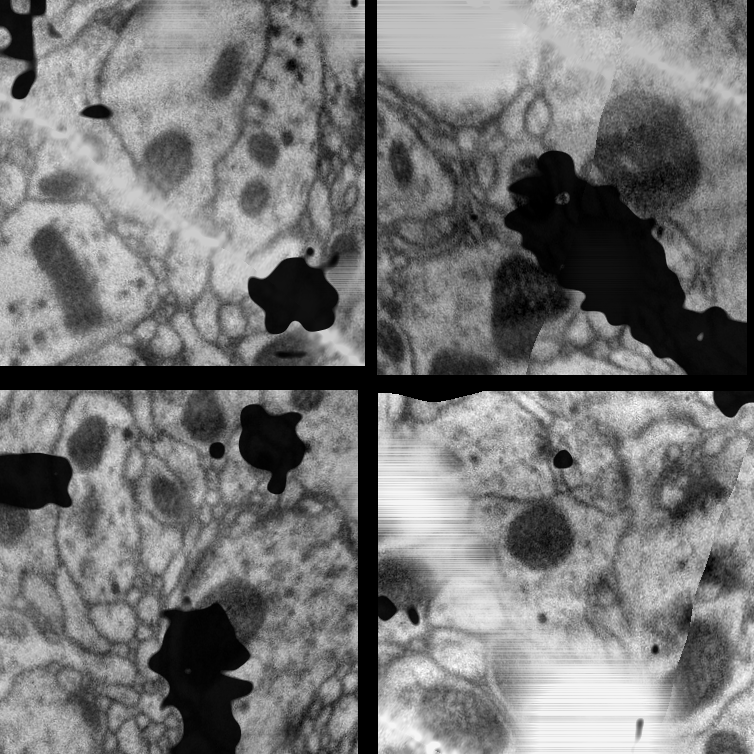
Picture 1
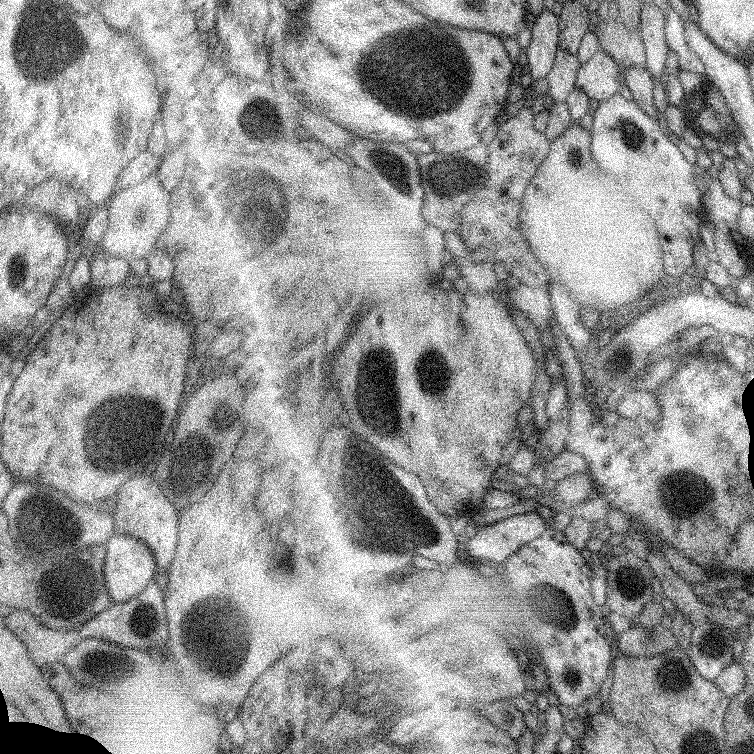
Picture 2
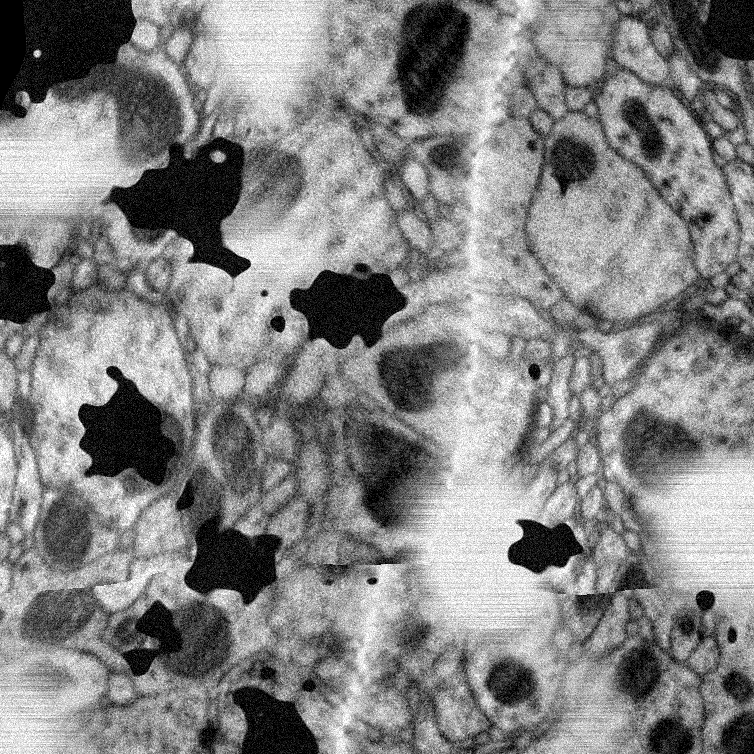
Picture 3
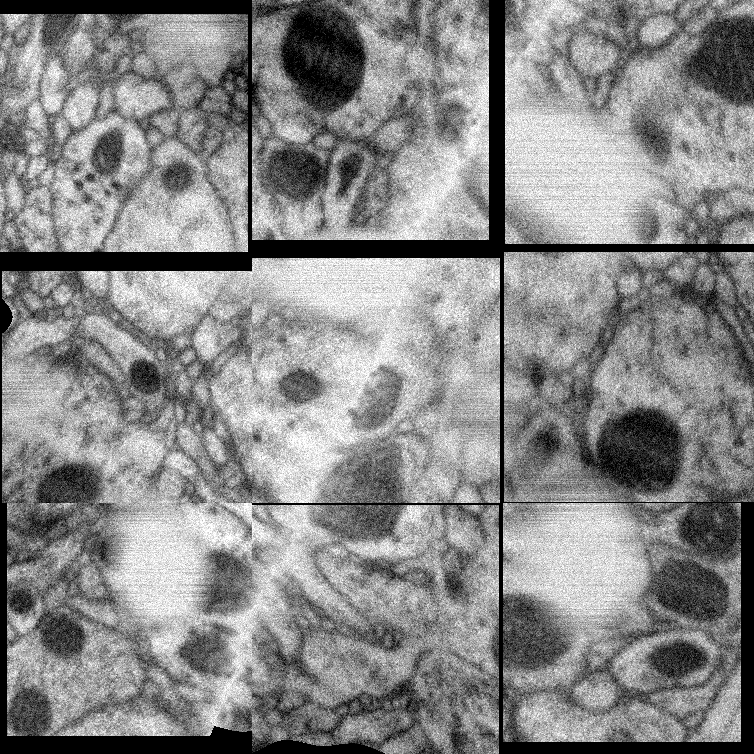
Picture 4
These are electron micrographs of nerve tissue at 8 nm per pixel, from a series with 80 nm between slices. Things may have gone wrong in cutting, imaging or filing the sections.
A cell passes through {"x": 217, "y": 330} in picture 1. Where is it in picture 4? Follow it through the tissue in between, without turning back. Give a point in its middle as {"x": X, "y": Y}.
{"x": 187, "y": 89}

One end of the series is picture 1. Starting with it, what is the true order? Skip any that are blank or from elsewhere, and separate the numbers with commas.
1, 3, 4, 2

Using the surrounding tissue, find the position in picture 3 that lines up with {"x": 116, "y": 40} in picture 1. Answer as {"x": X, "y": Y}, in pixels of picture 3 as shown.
{"x": 553, "y": 291}

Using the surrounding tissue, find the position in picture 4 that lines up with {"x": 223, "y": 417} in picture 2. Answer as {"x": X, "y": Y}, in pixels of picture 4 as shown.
{"x": 532, "y": 459}

